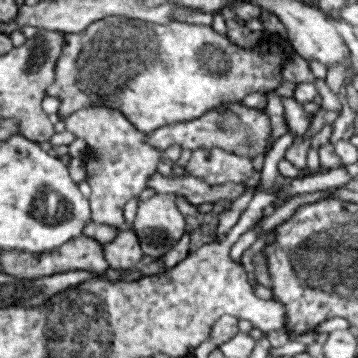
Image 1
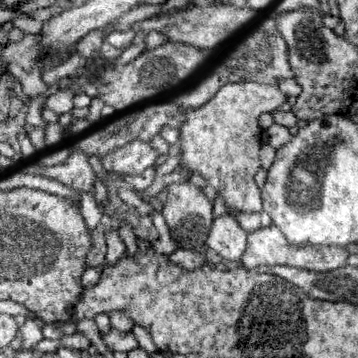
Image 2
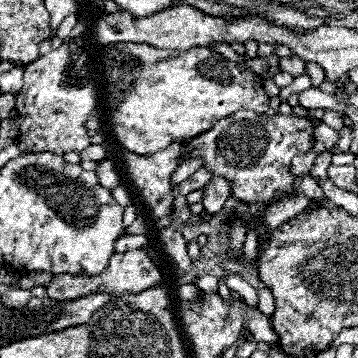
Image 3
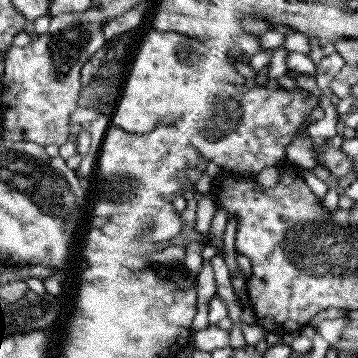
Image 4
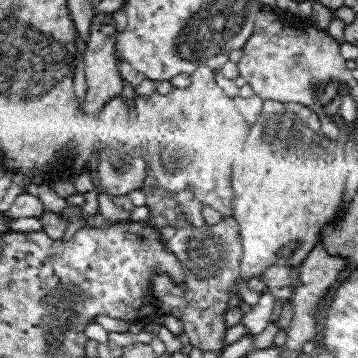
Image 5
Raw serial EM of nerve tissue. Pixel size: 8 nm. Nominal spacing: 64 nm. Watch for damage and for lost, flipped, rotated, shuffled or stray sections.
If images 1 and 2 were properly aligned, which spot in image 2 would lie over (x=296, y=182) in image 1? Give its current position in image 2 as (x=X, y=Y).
(x=52, y=169)

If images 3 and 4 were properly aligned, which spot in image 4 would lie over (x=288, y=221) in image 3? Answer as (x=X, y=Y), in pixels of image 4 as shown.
(x=266, y=194)

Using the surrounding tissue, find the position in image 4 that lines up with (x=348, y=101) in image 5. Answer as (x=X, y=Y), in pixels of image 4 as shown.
(x=69, y=27)

